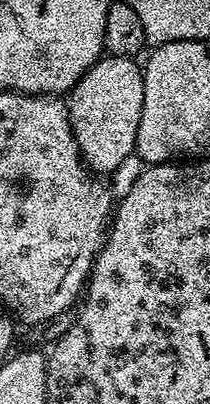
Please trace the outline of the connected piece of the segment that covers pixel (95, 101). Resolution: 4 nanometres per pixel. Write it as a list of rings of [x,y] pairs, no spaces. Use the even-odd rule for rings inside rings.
[[[105,54],[67,92],[68,120],[84,166],[100,177],[108,177],[136,150],[138,121],[142,121],[144,73],[141,64],[127,55]]]

